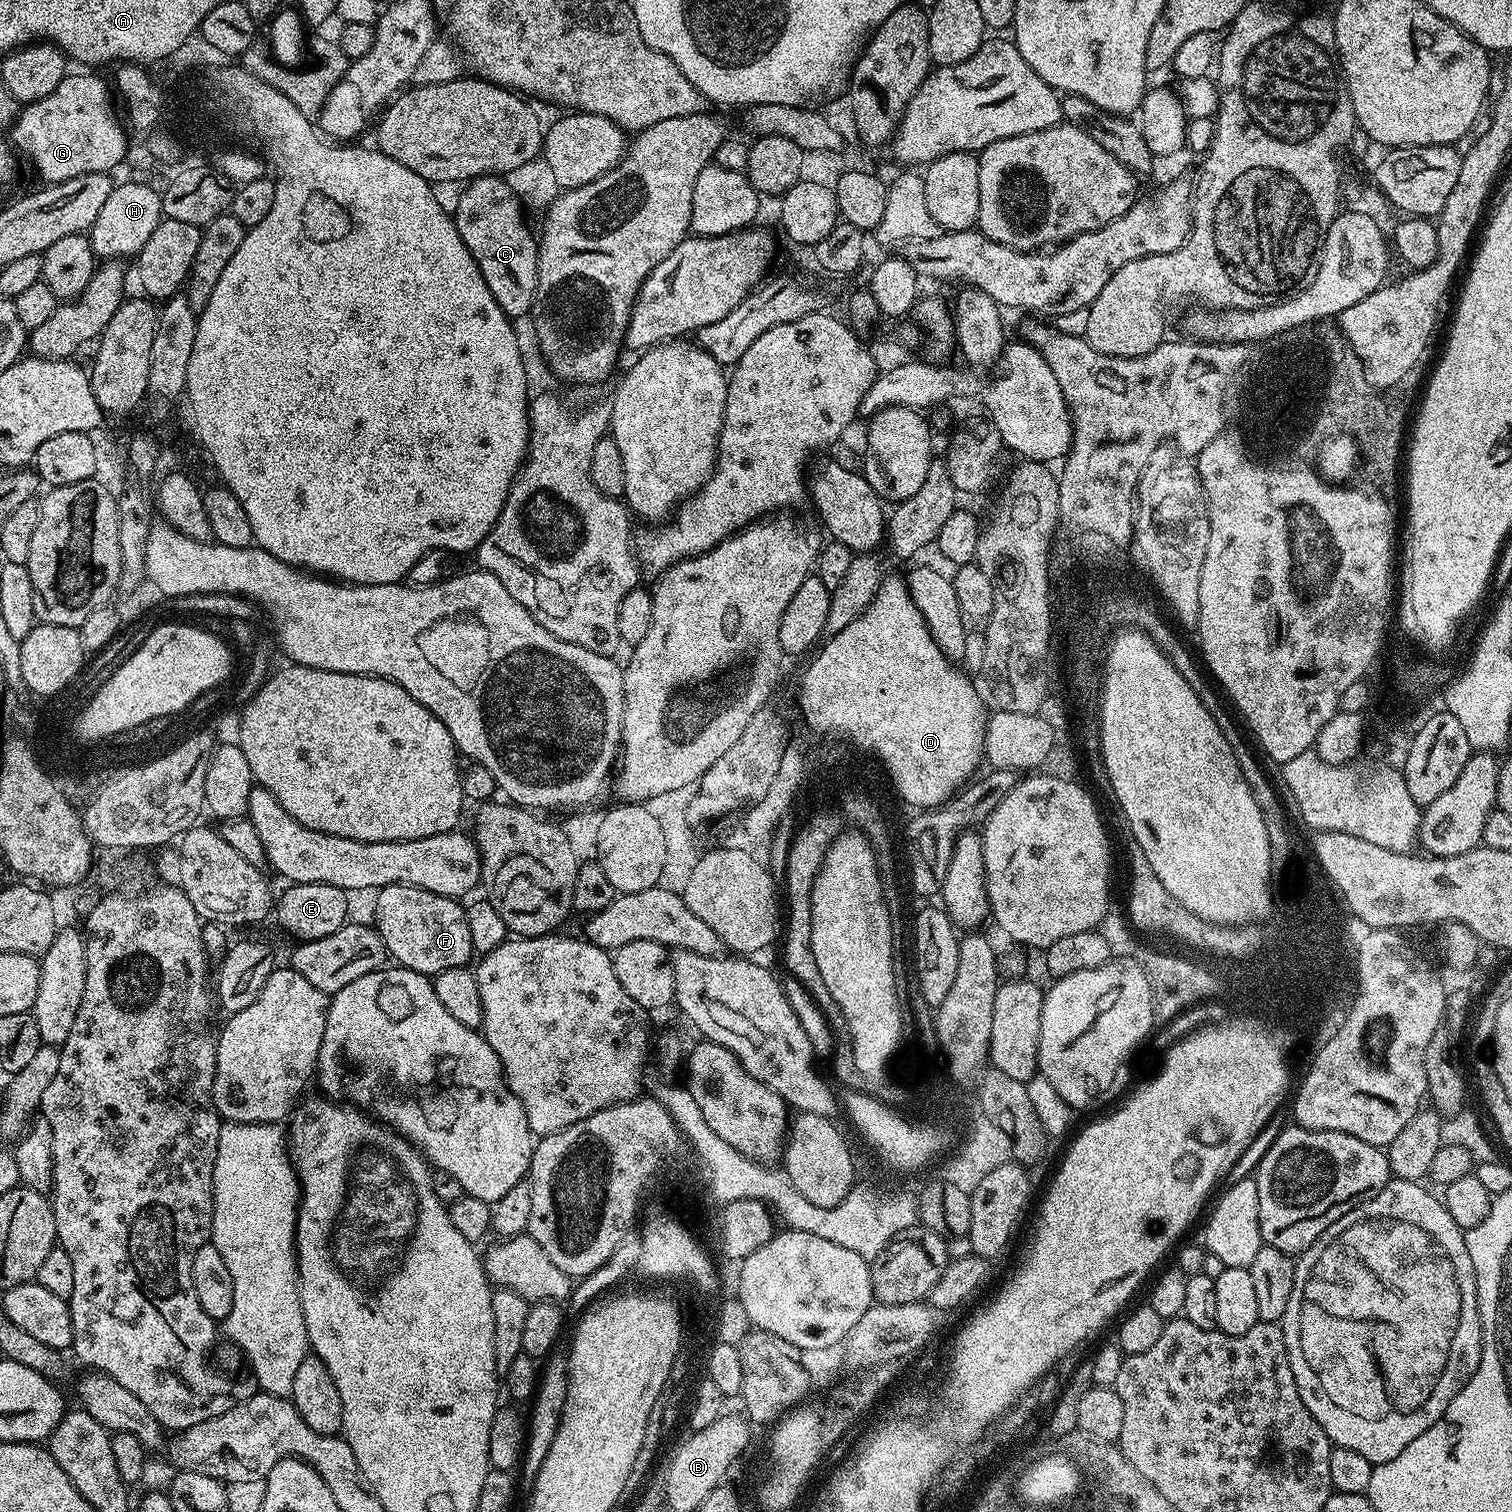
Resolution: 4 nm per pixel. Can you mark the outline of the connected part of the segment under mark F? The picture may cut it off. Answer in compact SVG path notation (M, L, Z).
M391 884L379 889L375 896L376 933L399 967L435 978L442 970L463 968L469 963L468 959L473 959L468 914L459 899L405 884Z

